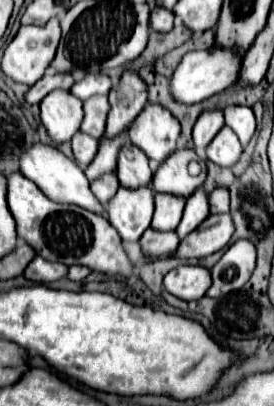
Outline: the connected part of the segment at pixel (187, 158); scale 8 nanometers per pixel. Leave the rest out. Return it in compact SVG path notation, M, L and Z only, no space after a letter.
M191 148L173 152L153 176L153 190L177 196L191 196L195 188L203 186L207 178L205 162Z

